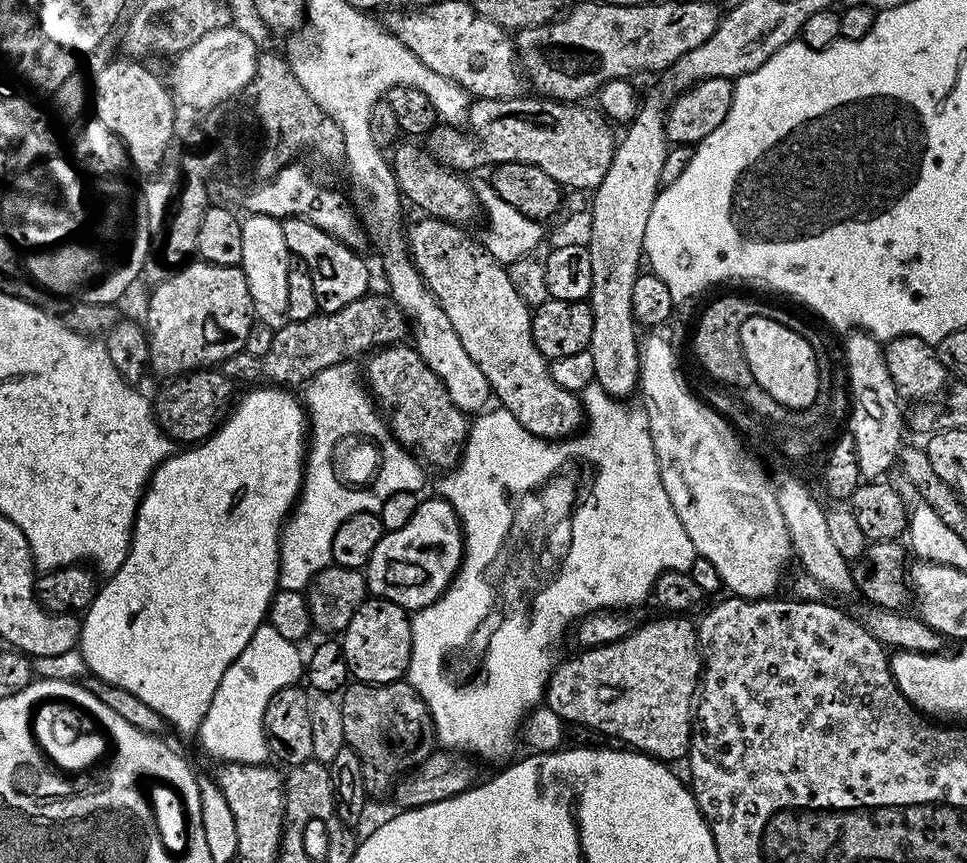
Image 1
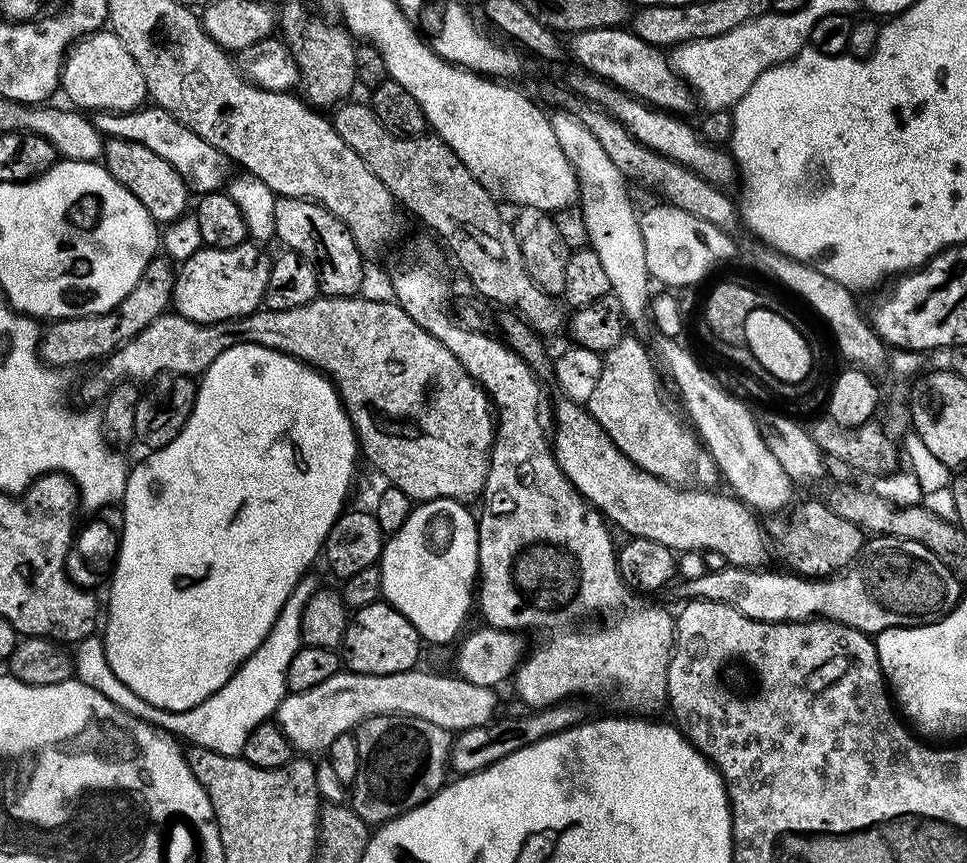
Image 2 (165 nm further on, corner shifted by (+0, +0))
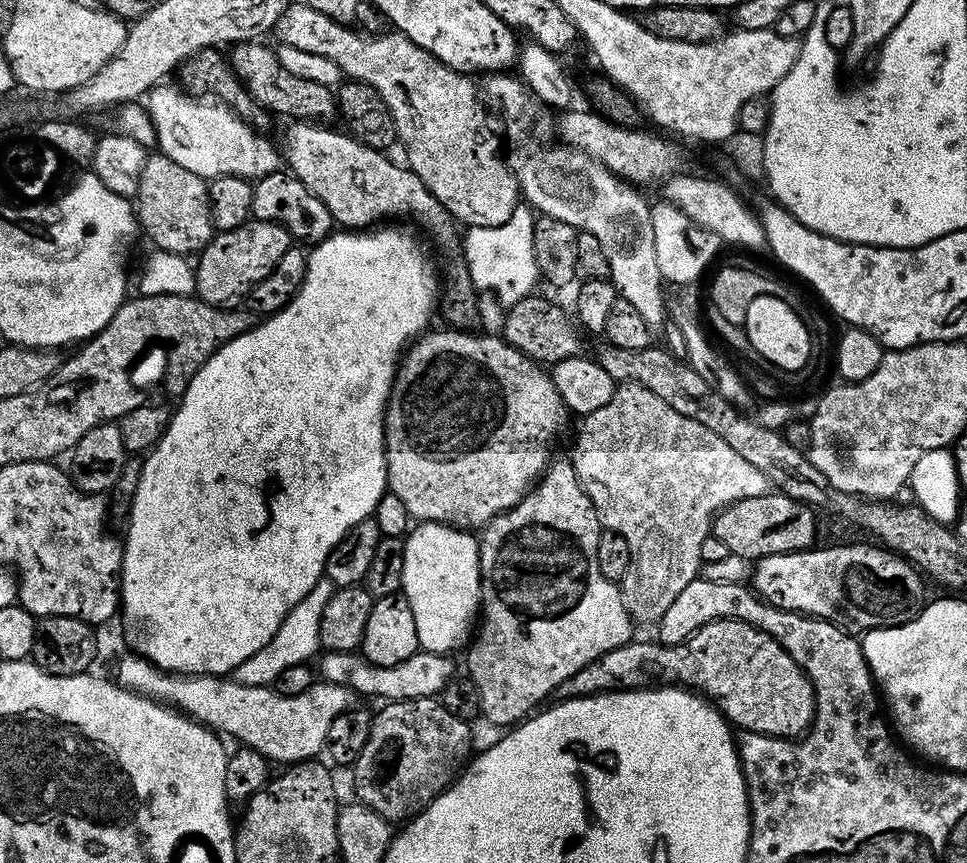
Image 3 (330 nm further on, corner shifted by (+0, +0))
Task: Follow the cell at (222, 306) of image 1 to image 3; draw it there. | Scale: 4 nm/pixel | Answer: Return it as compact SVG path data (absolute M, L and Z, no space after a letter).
M250 218L234 230L216 232L194 260L195 295L208 304L235 305L239 296L247 297L248 291L274 270L274 262L293 244L292 235L272 220Z

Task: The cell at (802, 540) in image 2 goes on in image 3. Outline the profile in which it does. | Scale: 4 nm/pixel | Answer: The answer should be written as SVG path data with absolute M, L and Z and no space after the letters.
M770 490L764 496L742 498L726 505L713 520L711 535L722 538L729 554L755 562L762 556L779 552L803 552L813 547L817 543L815 515L817 513L801 500Z

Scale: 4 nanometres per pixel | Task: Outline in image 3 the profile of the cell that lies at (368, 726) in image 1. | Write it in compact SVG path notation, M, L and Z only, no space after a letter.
M420 696L416 700L393 700L385 703L379 713L373 715L370 738L362 746L356 763L351 769L356 779L356 796L359 803L376 811L382 819L407 822L424 809L435 796L440 796L459 777L473 755L472 732L469 721L458 718L446 710L439 699Z

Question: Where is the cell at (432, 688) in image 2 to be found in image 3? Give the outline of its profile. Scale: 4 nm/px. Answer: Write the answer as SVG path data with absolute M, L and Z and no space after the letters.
M127 655L116 664L114 680L121 688L183 710L189 717L217 733L240 740L236 742L243 747L258 750L269 761L281 760L284 766L319 757L319 752L323 753L326 748L330 722L354 704L352 689L337 684L317 682L310 686L310 690L302 690L302 694L284 696L271 687L246 686L232 678L181 676L164 672L145 656Z

